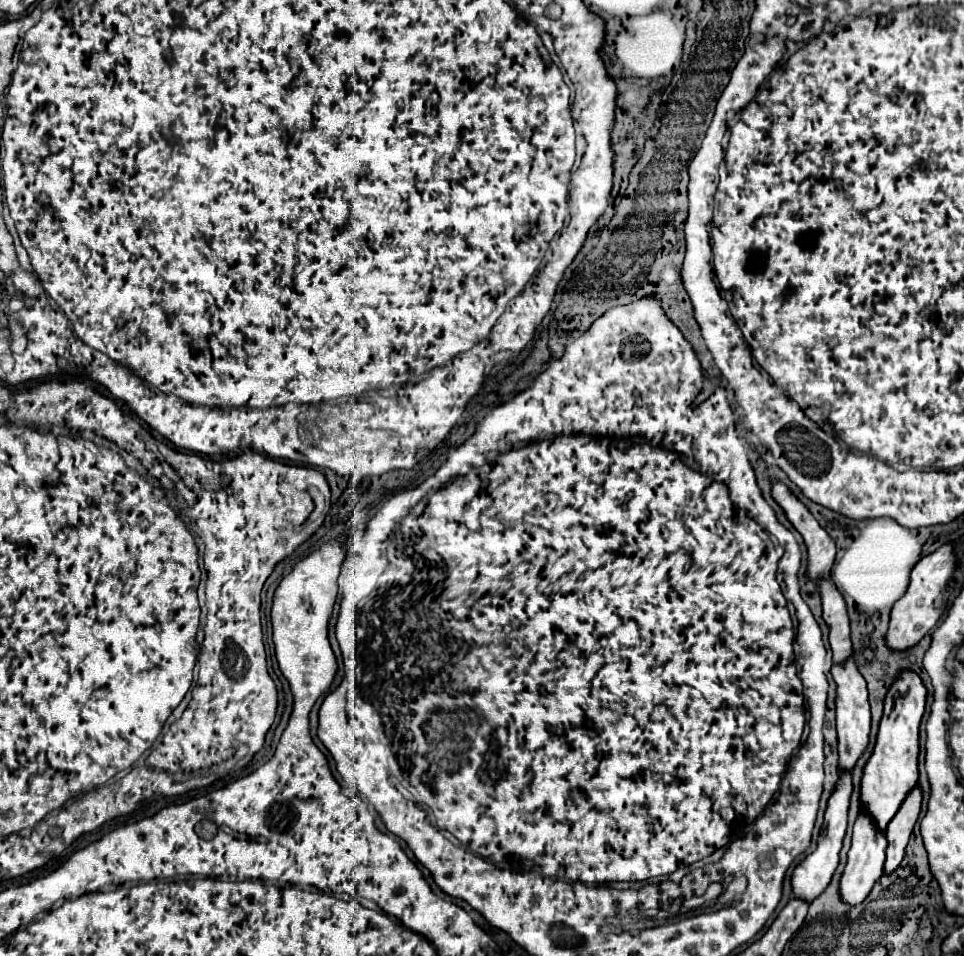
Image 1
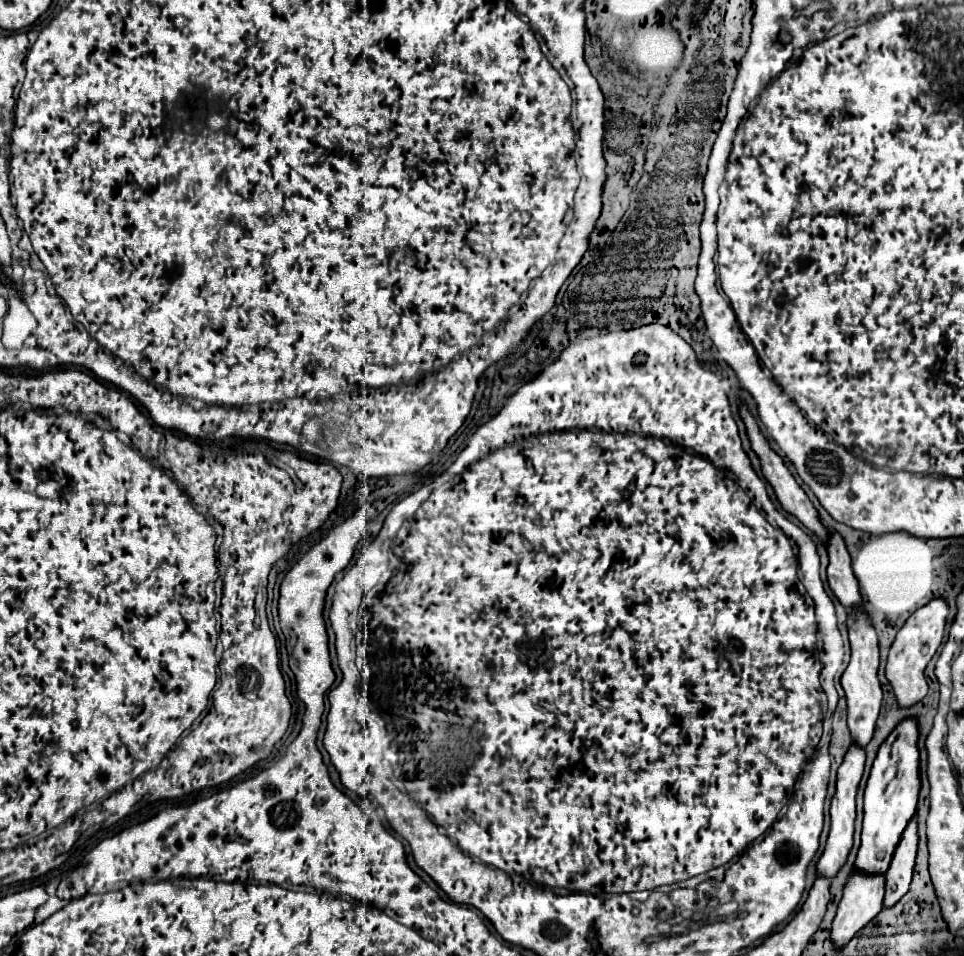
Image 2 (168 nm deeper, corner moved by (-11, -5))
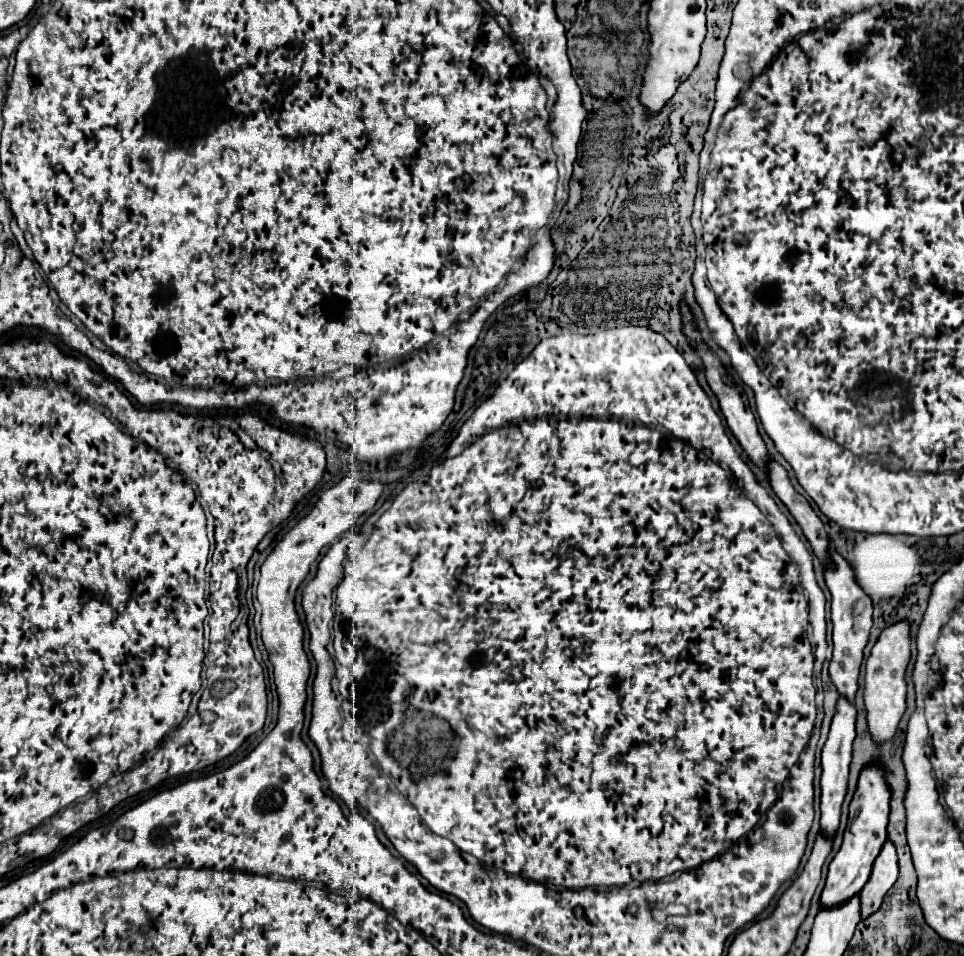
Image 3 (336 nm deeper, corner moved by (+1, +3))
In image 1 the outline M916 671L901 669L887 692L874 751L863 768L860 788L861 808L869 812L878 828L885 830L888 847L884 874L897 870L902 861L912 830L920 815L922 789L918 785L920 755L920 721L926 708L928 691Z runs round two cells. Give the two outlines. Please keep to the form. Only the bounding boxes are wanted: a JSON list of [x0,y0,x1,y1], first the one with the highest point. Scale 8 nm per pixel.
[[860,669,928,830],[883,785,922,874]]

